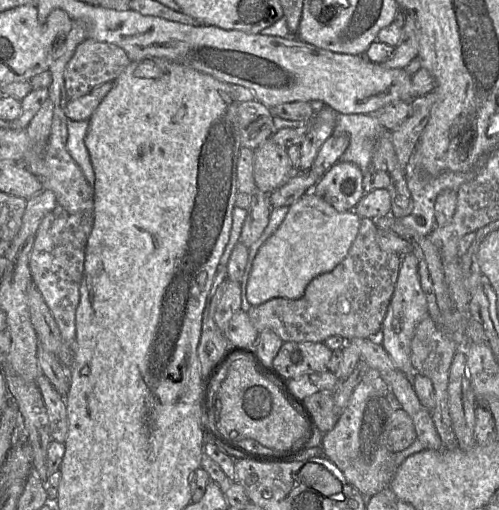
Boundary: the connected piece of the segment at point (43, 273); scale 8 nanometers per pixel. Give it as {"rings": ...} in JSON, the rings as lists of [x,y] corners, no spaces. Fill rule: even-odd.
{"rings":[[[74,20],[70,32],[58,42],[48,71],[52,76],[49,98],[53,102],[51,134],[44,154],[48,176],[40,179],[43,189],[54,192],[56,206],[39,225],[29,256],[33,286],[41,293],[59,328],[63,341],[72,347],[76,338],[76,309],[80,301],[80,285],[84,273],[85,248],[94,224],[94,188],[85,178],[67,150],[68,118],[65,107],[69,99],[65,89],[65,68],[77,46],[88,38],[85,23]]]}

